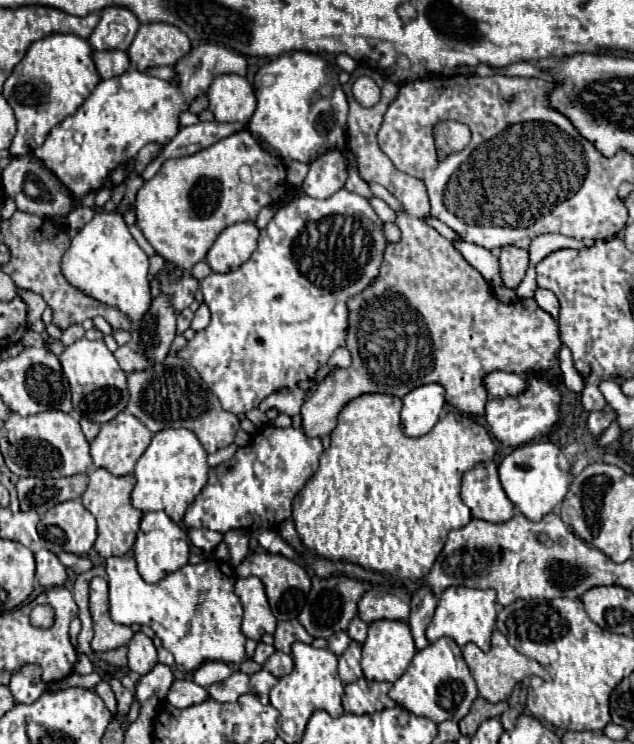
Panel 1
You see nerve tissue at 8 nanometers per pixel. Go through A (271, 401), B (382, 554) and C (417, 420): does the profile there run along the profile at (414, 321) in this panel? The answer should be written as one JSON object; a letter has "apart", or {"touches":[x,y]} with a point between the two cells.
{"A":{"touches":[303,403]},"B":{"touches":[357,397]},"C":{"touches":[430,383]}}

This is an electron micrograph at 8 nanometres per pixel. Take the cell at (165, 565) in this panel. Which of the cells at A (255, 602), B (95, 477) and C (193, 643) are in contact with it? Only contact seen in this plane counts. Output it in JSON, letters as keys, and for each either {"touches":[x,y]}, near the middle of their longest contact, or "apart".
{"A":"apart","B":{"touches":[137,532]},"C":{"touches":[157,581]}}

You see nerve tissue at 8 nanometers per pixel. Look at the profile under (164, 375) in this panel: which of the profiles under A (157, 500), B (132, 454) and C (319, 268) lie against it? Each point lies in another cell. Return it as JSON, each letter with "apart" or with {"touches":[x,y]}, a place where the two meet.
{"A":{"touches":[186,429]},"B":{"touches":[140,421]},"C":{"touches":[206,385]}}

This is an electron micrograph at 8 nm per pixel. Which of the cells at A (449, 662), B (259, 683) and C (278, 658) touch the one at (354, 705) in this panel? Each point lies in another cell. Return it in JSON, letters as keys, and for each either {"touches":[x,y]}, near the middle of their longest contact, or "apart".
{"A":{"touches":[389,695]},"B":"apart","C":"apart"}

